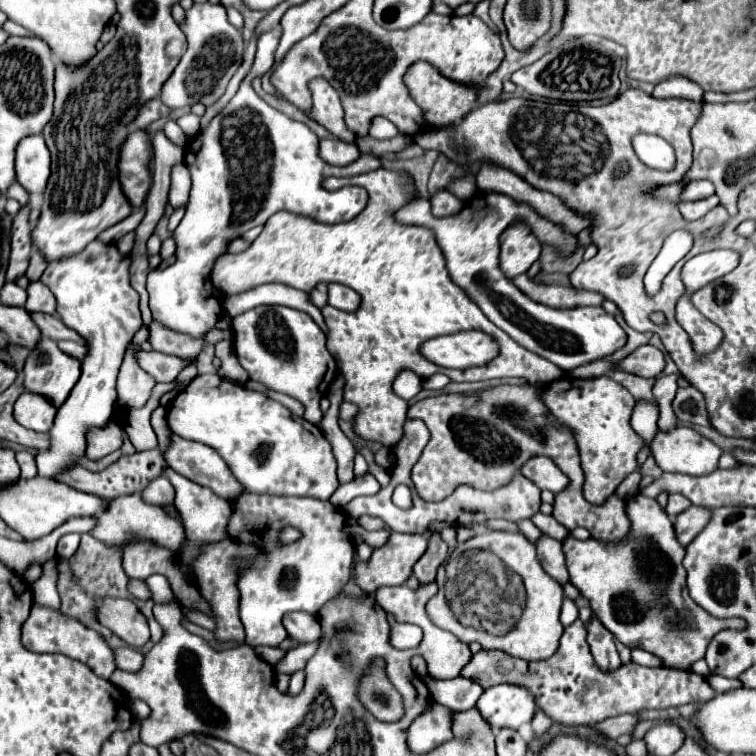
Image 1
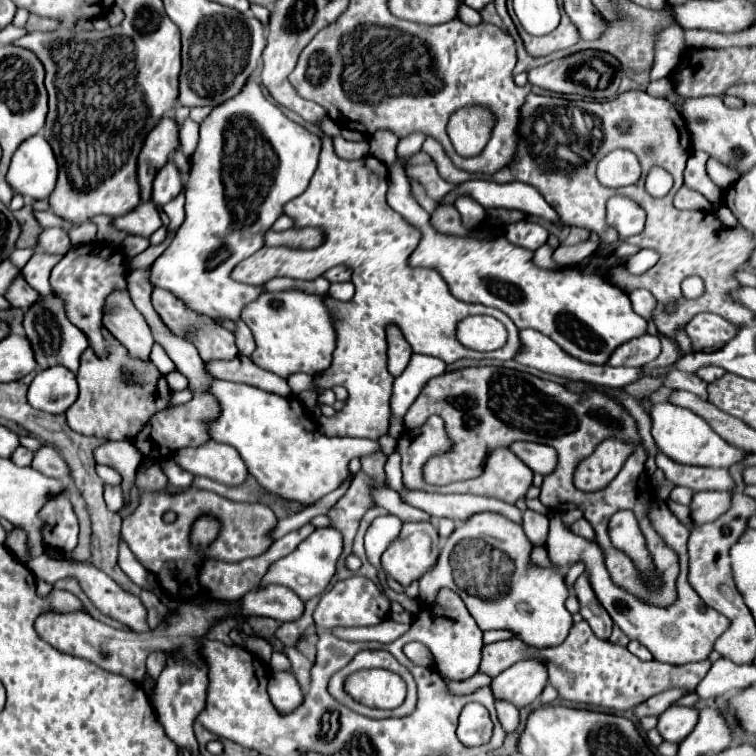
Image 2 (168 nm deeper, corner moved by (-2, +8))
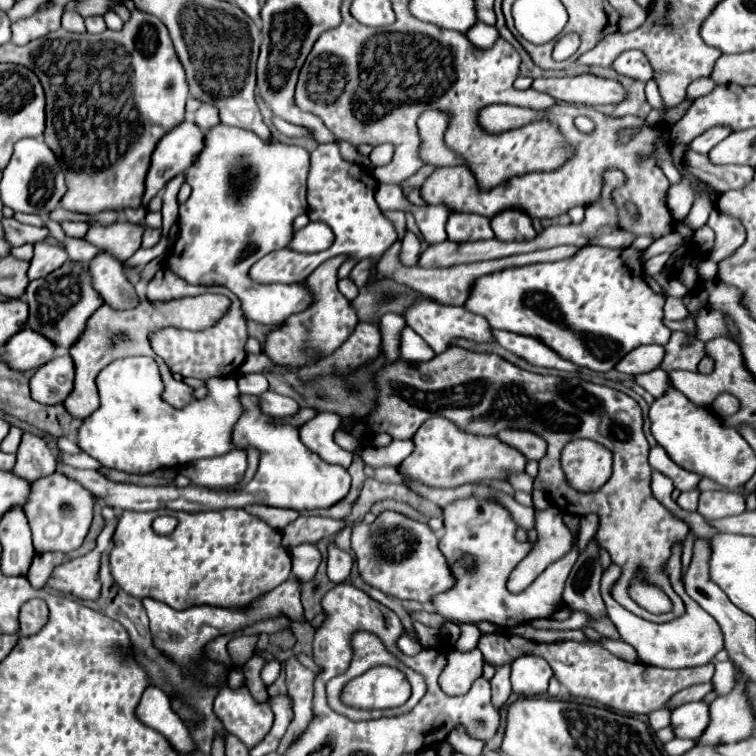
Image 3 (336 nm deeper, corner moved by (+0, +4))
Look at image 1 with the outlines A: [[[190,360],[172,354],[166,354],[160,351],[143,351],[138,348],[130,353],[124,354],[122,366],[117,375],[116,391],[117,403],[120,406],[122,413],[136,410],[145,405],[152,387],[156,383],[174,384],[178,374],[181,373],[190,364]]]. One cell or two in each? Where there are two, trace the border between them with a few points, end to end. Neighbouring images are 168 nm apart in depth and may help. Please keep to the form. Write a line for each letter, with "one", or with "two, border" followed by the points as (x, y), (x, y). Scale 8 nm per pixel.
A: two, border (133, 354), (133, 359), (136, 363), (157, 382)

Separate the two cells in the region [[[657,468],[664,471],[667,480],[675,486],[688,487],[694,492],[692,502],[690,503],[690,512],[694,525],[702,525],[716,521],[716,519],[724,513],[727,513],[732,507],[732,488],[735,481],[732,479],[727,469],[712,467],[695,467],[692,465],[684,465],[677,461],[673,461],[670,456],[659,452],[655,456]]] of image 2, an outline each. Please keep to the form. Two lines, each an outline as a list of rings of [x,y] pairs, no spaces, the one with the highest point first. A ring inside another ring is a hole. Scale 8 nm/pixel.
[[[661,452],[655,456],[655,462],[657,468],[664,471],[667,480],[675,486],[688,487],[695,492],[731,492],[735,487],[735,481],[727,469],[684,465]]]
[[[729,491],[694,492],[689,505],[693,524],[710,523],[727,513],[732,507],[732,495]]]

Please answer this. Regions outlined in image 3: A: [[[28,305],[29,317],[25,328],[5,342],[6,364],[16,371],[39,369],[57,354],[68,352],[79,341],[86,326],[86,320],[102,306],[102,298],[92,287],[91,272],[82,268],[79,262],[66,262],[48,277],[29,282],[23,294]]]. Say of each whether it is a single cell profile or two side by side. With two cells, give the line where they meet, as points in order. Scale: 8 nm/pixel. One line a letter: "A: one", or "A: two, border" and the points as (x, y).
A: two, border (25, 326), (27, 325), (42, 333), (60, 351)

